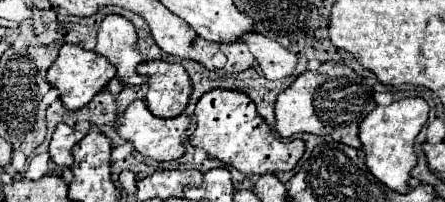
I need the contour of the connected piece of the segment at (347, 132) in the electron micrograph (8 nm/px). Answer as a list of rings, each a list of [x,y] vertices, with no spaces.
[[[321,64],[317,70],[307,70],[277,96],[275,102],[275,130],[283,138],[291,138],[299,132],[331,136],[335,142],[343,142],[353,148],[361,148],[359,124],[375,108],[373,90],[343,64]]]

